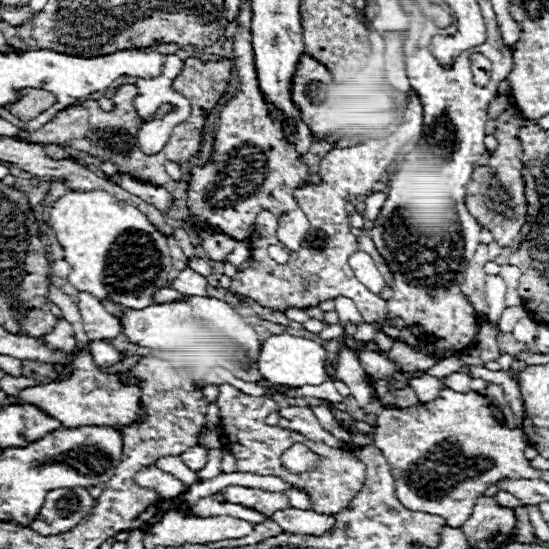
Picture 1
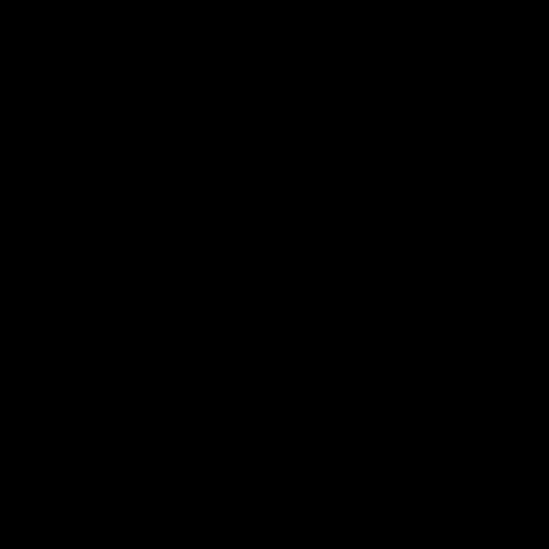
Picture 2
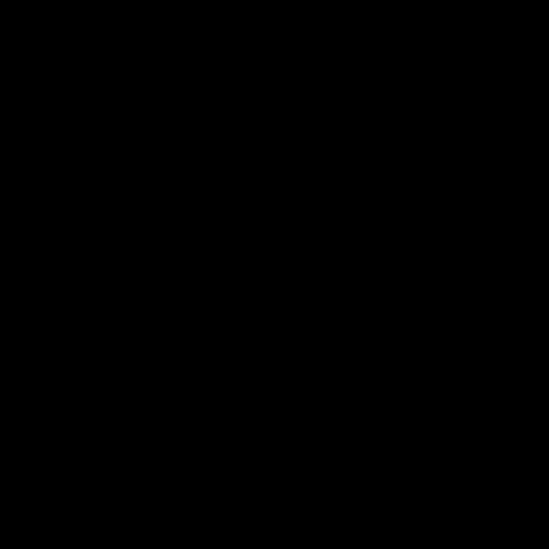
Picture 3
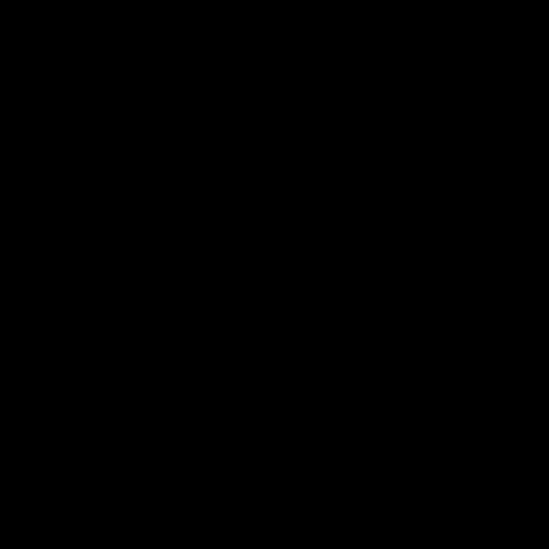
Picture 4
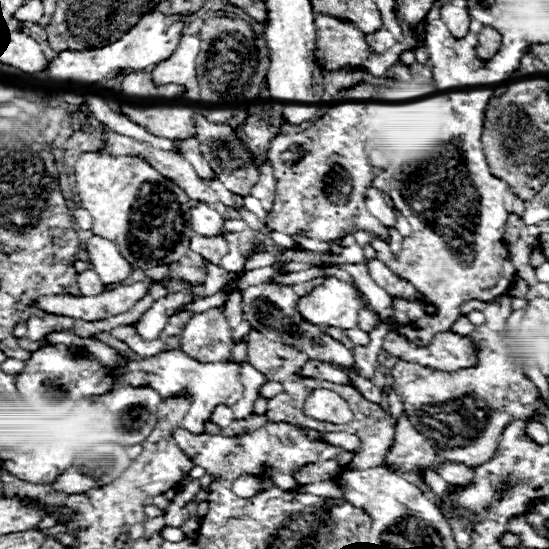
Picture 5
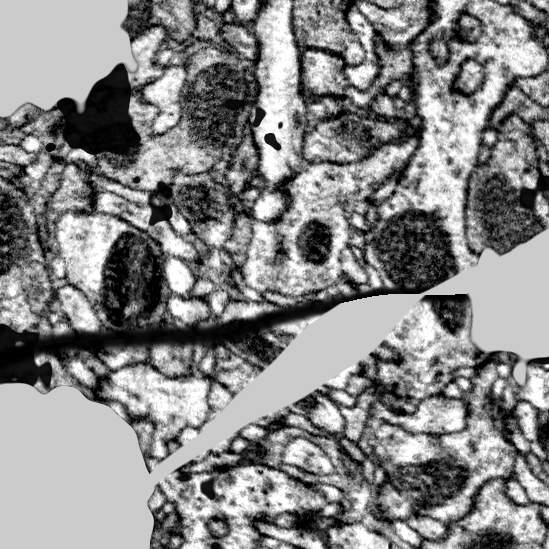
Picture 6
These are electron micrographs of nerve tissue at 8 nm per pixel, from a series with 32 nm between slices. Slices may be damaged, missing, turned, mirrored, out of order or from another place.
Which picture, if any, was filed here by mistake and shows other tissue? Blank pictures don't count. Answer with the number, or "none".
none

